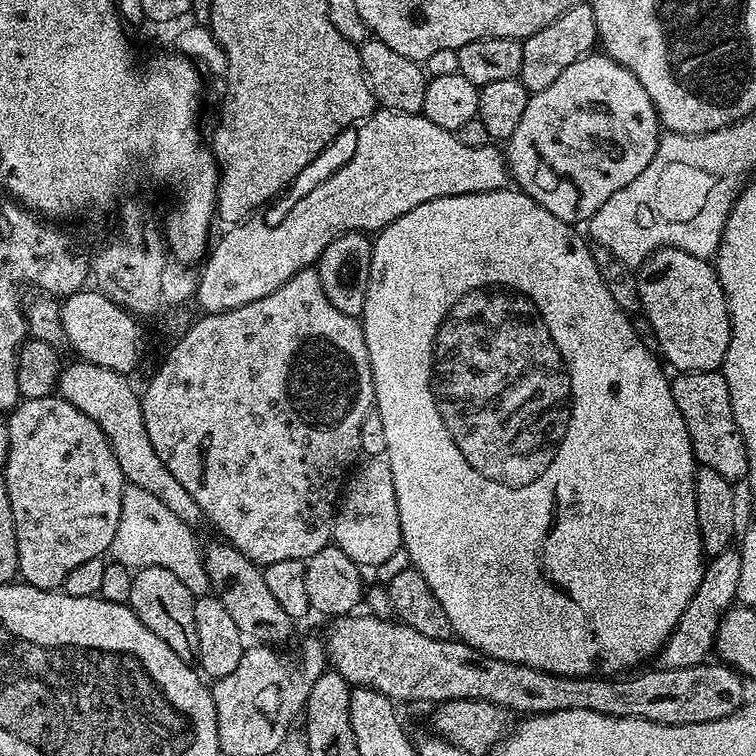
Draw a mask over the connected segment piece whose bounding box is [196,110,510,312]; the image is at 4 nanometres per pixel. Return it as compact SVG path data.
M377 110L359 128L352 157L333 176L326 177L321 184L314 185L301 200L294 201L289 206L288 213L277 224L263 224L260 220L252 220L256 218L248 218L243 222L233 223L229 227L232 229L217 244L215 241L211 245L210 255L203 261L204 273L199 273L198 276L197 297L208 296L211 307L218 312L258 302L258 298L274 294L274 290L278 290L278 286L285 284L295 272L313 267L319 261L322 250L326 250L326 246L330 246L330 242L334 242L334 238L344 232L372 234L387 224L393 224L398 218L402 218L402 214L431 200L479 192L499 192L509 187L508 162L501 149L499 152L496 146L462 146L456 133L442 130L442 126L434 126L434 122L430 122L422 114L411 116L401 112Z

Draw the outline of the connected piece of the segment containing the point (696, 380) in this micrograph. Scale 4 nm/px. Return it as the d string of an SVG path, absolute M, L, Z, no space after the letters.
M723 371L682 372L673 375L670 383L674 402L690 434L692 453L696 456L697 465L722 474L722 478L727 480L743 481L748 475L748 451L734 418L730 390L726 386Z

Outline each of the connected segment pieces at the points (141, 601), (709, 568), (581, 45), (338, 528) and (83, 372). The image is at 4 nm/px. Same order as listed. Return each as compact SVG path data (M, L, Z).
M142 568L132 577L127 605L147 628L154 630L154 634L158 634L158 638L174 650L174 654L178 654L178 658L192 662L198 654L198 630L194 627L195 601L192 592L182 586L178 574L170 574L170 570L165 568Z
M736 550L718 554L705 563L704 577L698 590L694 590L694 598L690 598L686 610L682 610L682 618L678 618L676 628L655 657L656 668L698 666L711 657L708 655L713 655L716 647L716 635L720 629L720 619L728 613L729 608L737 603L741 574L742 562L740 553Z
M581 2L570 10L566 10L550 26L542 26L535 34L522 43L522 70L518 79L526 86L529 94L546 90L566 70L566 66L574 66L584 56L597 47L596 19L591 3Z
M368 458L363 462L364 465L361 463L347 477L342 499L336 509L336 519L332 522L332 540L335 547L340 548L342 554L346 554L346 558L354 563L361 566L384 566L388 564L390 556L402 546L394 474L390 474L387 459Z
M87 362L75 363L65 363L61 367L59 396L70 402L70 406L78 406L82 414L98 422L114 450L114 458L118 458L118 466L122 466L122 474L128 484L154 494L154 498L158 498L162 506L167 506L174 514L178 514L182 522L193 526L199 525L202 513L198 502L194 502L194 498L190 498L190 490L186 490L186 486L182 486L182 482L178 482L178 478L170 474L170 470L166 470L162 458L158 458L150 442L150 434L146 434L144 406L138 392L132 389L132 384L128 381L131 379L114 370L106 370L106 366Z

